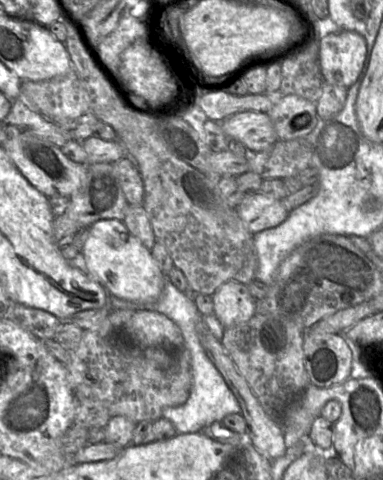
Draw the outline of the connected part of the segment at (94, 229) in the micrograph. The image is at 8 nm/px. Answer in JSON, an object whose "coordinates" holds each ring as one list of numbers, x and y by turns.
{"coordinates":[[103,219,89,227,82,253,90,276,98,281,111,296,135,303,152,304,164,289,166,275,159,268,151,251,133,236,123,221]]}

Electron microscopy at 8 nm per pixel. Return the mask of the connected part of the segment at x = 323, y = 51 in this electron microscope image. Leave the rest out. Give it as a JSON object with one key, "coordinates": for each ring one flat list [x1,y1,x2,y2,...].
{"coordinates":[[340,30,319,38,319,64,325,82,349,88,358,79,366,56,365,38,350,30]]}

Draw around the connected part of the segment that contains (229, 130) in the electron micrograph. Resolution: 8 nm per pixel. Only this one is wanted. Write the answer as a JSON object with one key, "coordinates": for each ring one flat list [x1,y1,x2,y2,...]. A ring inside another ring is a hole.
{"coordinates":[[244,111,235,113,221,122,228,138,243,143,249,152,260,152,279,139,267,113]]}

